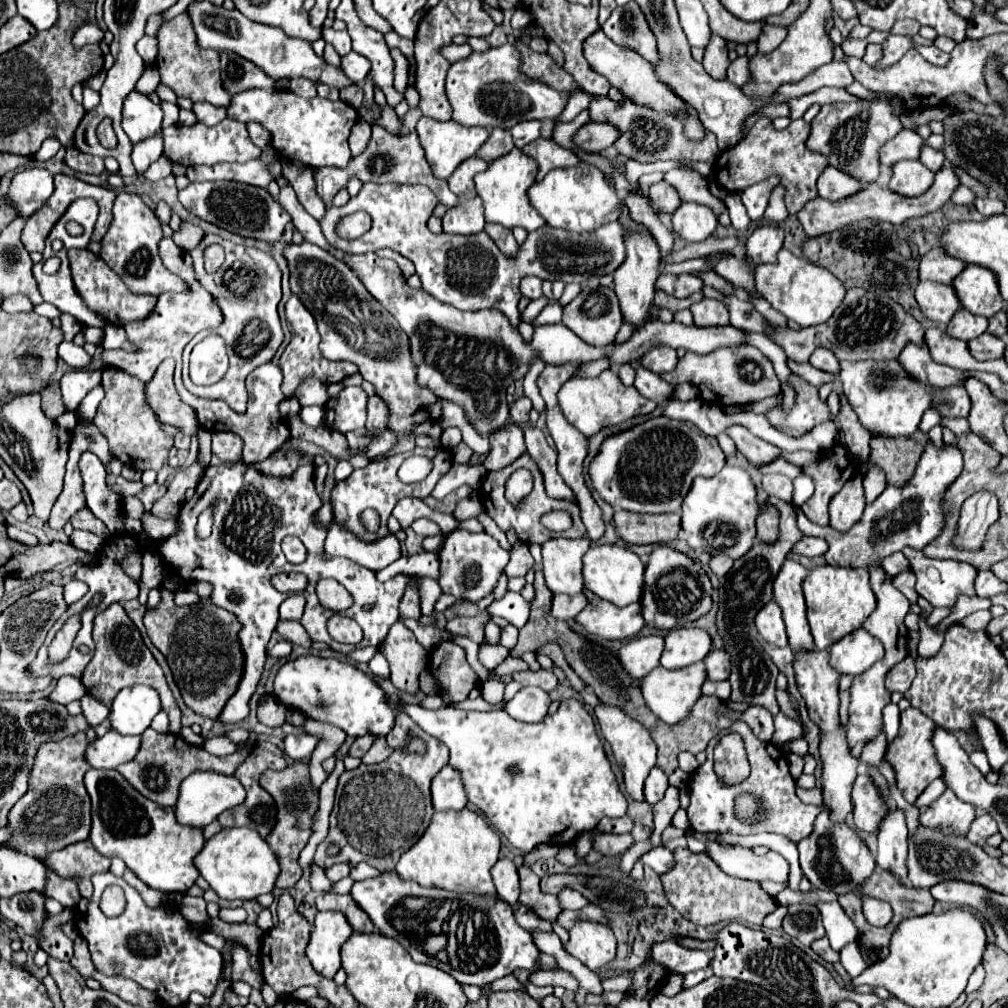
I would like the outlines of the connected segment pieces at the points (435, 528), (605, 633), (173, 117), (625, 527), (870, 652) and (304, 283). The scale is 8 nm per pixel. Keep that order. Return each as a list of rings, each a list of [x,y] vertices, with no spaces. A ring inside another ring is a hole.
[[[427,518],[417,519],[414,521],[412,528],[415,533],[424,537],[435,536],[441,533],[440,527]]]
[[[599,601],[597,605],[589,603],[575,617],[575,621],[585,629],[587,635],[593,635],[593,637],[599,637],[599,639],[607,639],[607,641],[613,641],[613,639],[633,639],[645,627],[643,617],[641,617],[641,605],[639,603],[627,605],[627,607],[615,607],[609,601]]]
[[[161,101],[161,109],[165,113],[163,117],[163,127],[169,127],[173,123],[177,123],[177,115],[179,115],[179,107],[175,103],[169,103],[169,101]]]
[[[617,511],[613,515],[617,535],[629,545],[651,545],[651,543],[671,543],[679,533],[679,515],[639,515]]]
[[[857,629],[847,637],[839,639],[831,645],[831,667],[841,675],[857,677],[859,673],[867,671],[873,663],[883,659],[885,649],[879,639],[869,635],[865,629]]]
[[[303,241],[301,245],[287,245],[285,259],[291,269],[291,289],[303,301],[303,305],[311,311],[317,321],[321,343],[319,349],[323,357],[335,361],[351,361],[359,367],[359,373],[365,381],[375,385],[375,393],[381,395],[389,409],[389,429],[399,433],[399,443],[387,453],[403,453],[415,447],[415,437],[407,437],[405,433],[425,421],[441,417],[439,399],[425,387],[415,383],[415,365],[409,353],[409,339],[403,329],[397,325],[393,315],[383,309],[383,305],[365,289],[365,285],[329,251]],[[417,411],[421,411],[417,415]]]

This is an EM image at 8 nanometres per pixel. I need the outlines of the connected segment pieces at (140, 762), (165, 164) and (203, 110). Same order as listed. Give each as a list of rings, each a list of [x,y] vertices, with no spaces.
[[[147,729],[141,735],[141,747],[139,747],[135,759],[117,767],[117,771],[147,799],[155,801],[161,807],[173,807],[177,801],[179,785],[185,777],[189,777],[195,771],[215,771],[215,773],[223,773],[223,775],[233,775],[235,769],[247,759],[251,749],[253,749],[253,741],[247,741],[245,751],[239,751],[239,753],[233,753],[227,757],[213,757],[203,747],[187,743],[181,735],[173,735],[173,733],[161,735],[153,729]]]
[[[161,157],[161,159],[157,159],[155,163],[149,165],[149,169],[143,173],[143,177],[149,179],[149,181],[157,181],[157,179],[171,175],[171,169],[173,169],[173,163],[167,157]]]
[[[207,101],[195,103],[195,105],[193,105],[193,111],[195,111],[197,119],[199,119],[201,123],[205,123],[205,125],[217,125],[219,121],[223,121],[223,119],[227,117],[227,115],[225,115],[225,107],[215,107],[215,105],[207,103]]]

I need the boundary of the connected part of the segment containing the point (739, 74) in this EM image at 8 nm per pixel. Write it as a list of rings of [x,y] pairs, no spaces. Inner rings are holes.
[[[743,55],[743,57],[737,57],[729,69],[727,69],[727,79],[731,83],[735,83],[737,87],[743,87],[751,81],[751,71],[749,71],[749,59]]]

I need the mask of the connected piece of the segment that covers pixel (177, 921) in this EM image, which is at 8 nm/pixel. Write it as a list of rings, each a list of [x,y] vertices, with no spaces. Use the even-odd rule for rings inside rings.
[[[109,871],[93,875],[93,887],[95,891],[91,899],[81,899],[75,909],[75,925],[77,931],[89,941],[91,959],[97,971],[137,981],[141,987],[155,991],[157,1001],[163,1007],[185,1007],[193,991],[211,999],[219,975],[223,973],[223,957],[215,947],[201,943],[195,933],[187,931],[187,921],[175,905],[161,905],[157,909],[147,907],[131,885]],[[111,883],[123,887],[127,897],[127,907],[119,917],[107,917],[99,909],[101,893]],[[145,937],[149,943],[141,945],[139,941]]]

